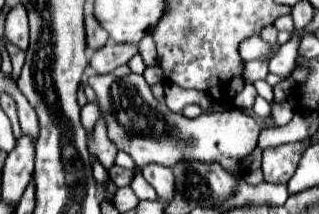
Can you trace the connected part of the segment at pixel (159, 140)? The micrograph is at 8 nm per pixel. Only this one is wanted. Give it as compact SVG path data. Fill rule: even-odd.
M105 73L89 77L87 83L97 95L97 107L101 109L109 139L117 145L119 151L129 153L137 167L143 167L147 163L173 167L181 159L195 159L207 163L217 161L229 173L239 173L237 163L257 145L261 127L257 127L253 117L241 113L239 109L227 109L225 113L213 115L201 113L195 119L187 119L181 113L165 109L161 117L159 101L153 97L143 75L129 73L125 77L115 77L113 73Z

